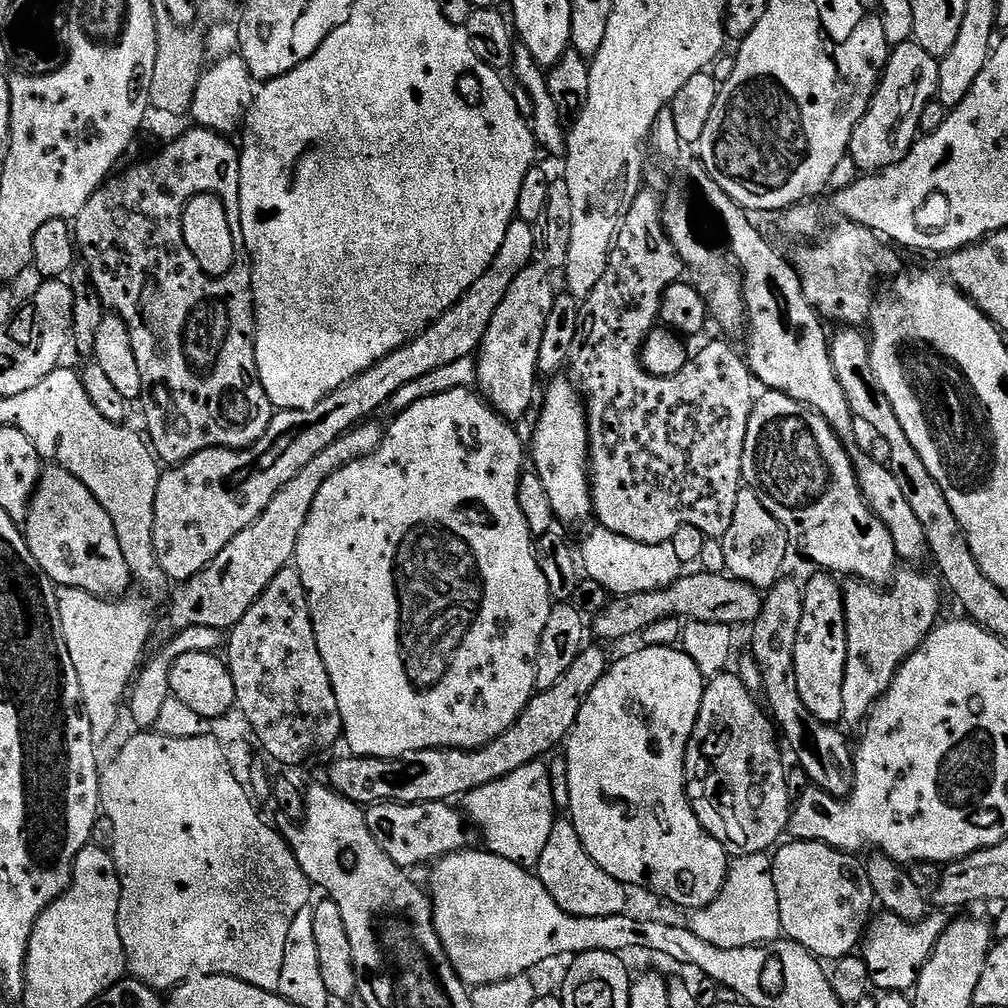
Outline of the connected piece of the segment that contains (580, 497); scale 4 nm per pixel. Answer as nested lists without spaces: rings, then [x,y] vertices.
[[[556,378],[549,384],[552,385],[542,392],[544,405],[540,408],[540,421],[532,432],[532,444],[530,440],[530,464],[538,478],[542,478],[546,494],[550,494],[550,506],[556,512],[557,521],[561,525],[580,524],[593,515],[588,413],[582,393],[571,379]]]

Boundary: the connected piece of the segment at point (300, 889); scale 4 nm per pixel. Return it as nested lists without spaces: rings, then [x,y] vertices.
[[[140,730],[137,731],[137,736],[132,736],[120,748],[120,753],[109,762],[108,768],[103,769],[100,778],[100,802],[102,805],[102,812],[105,817],[109,816],[112,819],[112,844],[110,843],[110,851],[116,869],[120,875],[120,905],[118,906],[118,934],[122,938],[122,946],[124,947],[124,959],[126,961],[126,968],[135,979],[141,980],[143,984],[148,984],[150,987],[157,990],[175,990],[184,983],[185,980],[190,980],[194,976],[233,976],[242,982],[246,982],[250,986],[254,986],[258,990],[266,990],[267,992],[279,993],[280,983],[282,982],[282,962],[286,958],[286,946],[290,938],[290,926],[294,926],[294,918],[298,918],[298,914],[303,908],[309,907],[312,892],[314,893],[313,885],[306,878],[306,874],[302,870],[302,866],[298,866],[296,855],[292,853],[289,848],[287,839],[283,835],[279,836],[262,817],[256,813],[256,808],[252,805],[254,803],[253,797],[250,795],[249,789],[238,784],[234,774],[231,773],[230,766],[227,765],[227,760],[222,752],[222,746],[217,737],[213,735],[194,737],[194,738],[172,738],[160,736],[155,730]]]

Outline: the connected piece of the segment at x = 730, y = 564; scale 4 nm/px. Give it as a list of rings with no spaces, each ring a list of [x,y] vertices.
[[[747,486],[741,487],[738,494],[738,506],[734,506],[734,522],[730,522],[730,530],[722,538],[725,550],[727,575],[733,580],[741,580],[750,586],[767,590],[781,579],[784,559],[790,553],[790,541],[784,528],[762,506],[760,496],[750,491]]]

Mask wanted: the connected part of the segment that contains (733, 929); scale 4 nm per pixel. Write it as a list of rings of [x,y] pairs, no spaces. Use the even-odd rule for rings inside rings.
[[[768,852],[737,855],[729,863],[728,876],[724,879],[718,898],[691,913],[690,927],[694,934],[698,934],[698,938],[702,938],[702,942],[710,942],[726,950],[771,944],[781,939],[778,890],[774,890],[772,856]]]

